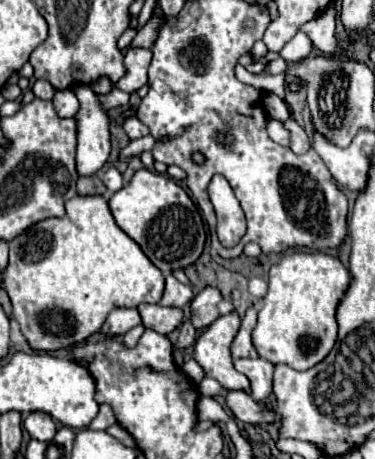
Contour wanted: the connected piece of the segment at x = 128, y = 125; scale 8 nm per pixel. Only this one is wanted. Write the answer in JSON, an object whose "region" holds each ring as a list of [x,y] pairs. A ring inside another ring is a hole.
{"region":[[[129,117],[129,119],[125,121],[123,129],[125,129],[125,133],[129,135],[129,139],[139,139],[139,137],[149,135],[147,125],[143,125],[143,123],[141,123],[137,117]]]}

